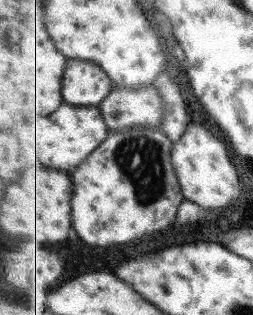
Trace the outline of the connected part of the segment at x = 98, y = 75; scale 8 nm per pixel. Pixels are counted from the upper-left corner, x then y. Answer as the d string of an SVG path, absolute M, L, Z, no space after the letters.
M69 60L65 74L66 102L75 106L97 106L116 86L99 64L91 60Z

